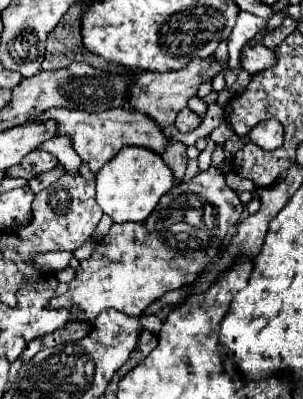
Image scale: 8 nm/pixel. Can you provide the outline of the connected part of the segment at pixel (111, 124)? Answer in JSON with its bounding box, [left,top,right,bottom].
[35,109,169,173]

